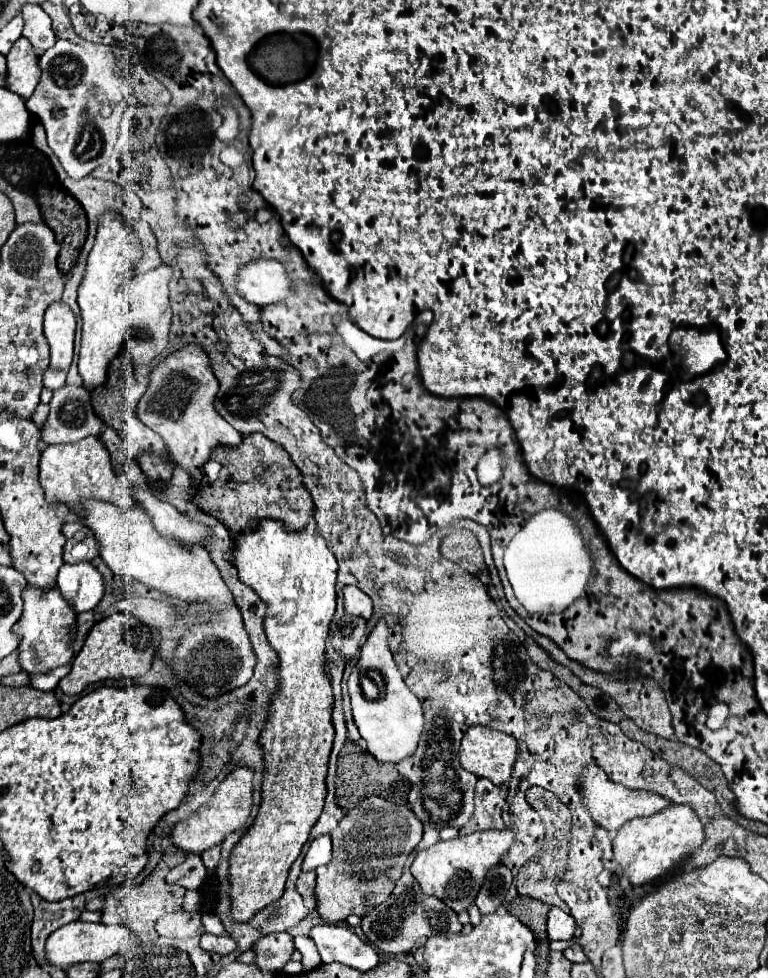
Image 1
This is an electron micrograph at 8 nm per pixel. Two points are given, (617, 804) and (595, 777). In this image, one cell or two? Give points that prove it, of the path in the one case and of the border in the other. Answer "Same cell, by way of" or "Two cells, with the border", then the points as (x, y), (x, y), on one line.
Same cell, by way of (603, 792)

